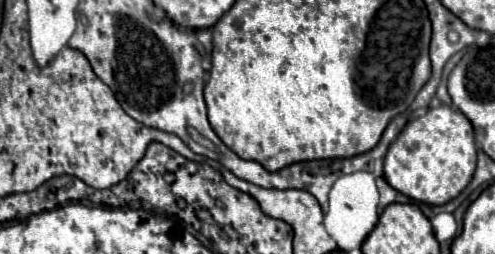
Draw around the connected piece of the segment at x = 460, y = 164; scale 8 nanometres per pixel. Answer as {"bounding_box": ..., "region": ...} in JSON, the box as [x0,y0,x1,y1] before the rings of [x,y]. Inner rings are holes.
{"bounding_box":[383,106,477,204],"region":[[[451,106],[429,108],[427,114],[413,118],[397,140],[389,146],[383,166],[383,178],[401,194],[427,202],[445,204],[459,196],[471,182],[477,164],[475,132],[471,122]]]}

